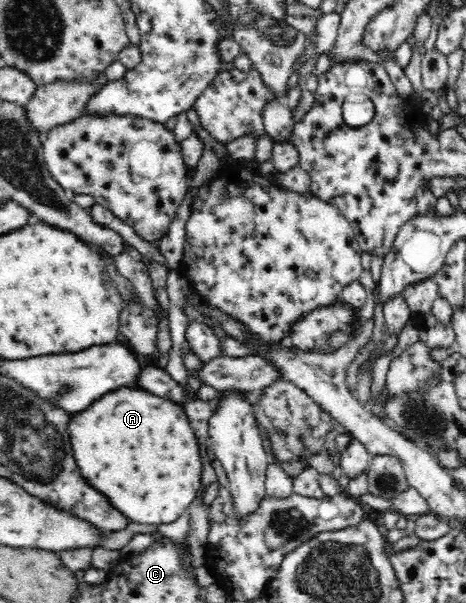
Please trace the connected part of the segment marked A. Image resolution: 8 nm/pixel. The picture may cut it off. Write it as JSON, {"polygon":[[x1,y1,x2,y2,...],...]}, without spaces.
{"polygon":[[122,387,68,422,80,476,138,524,170,524,195,500,201,485,200,449,185,409,142,389]]}

